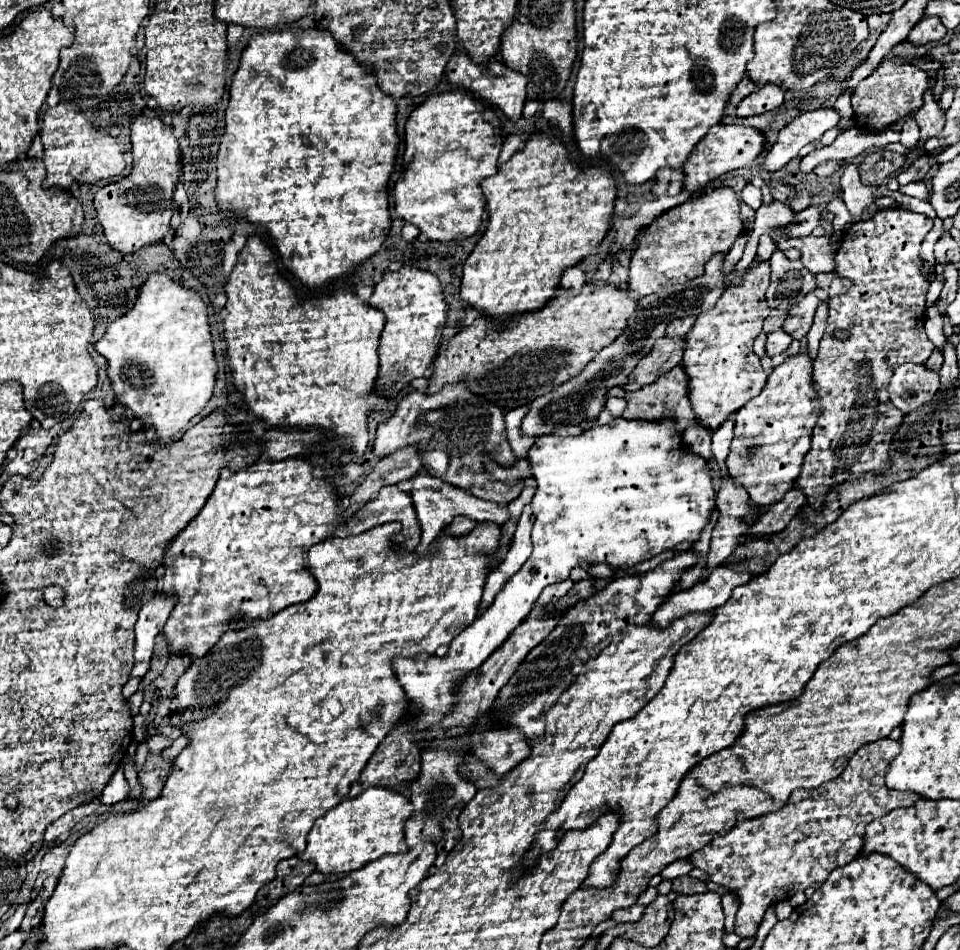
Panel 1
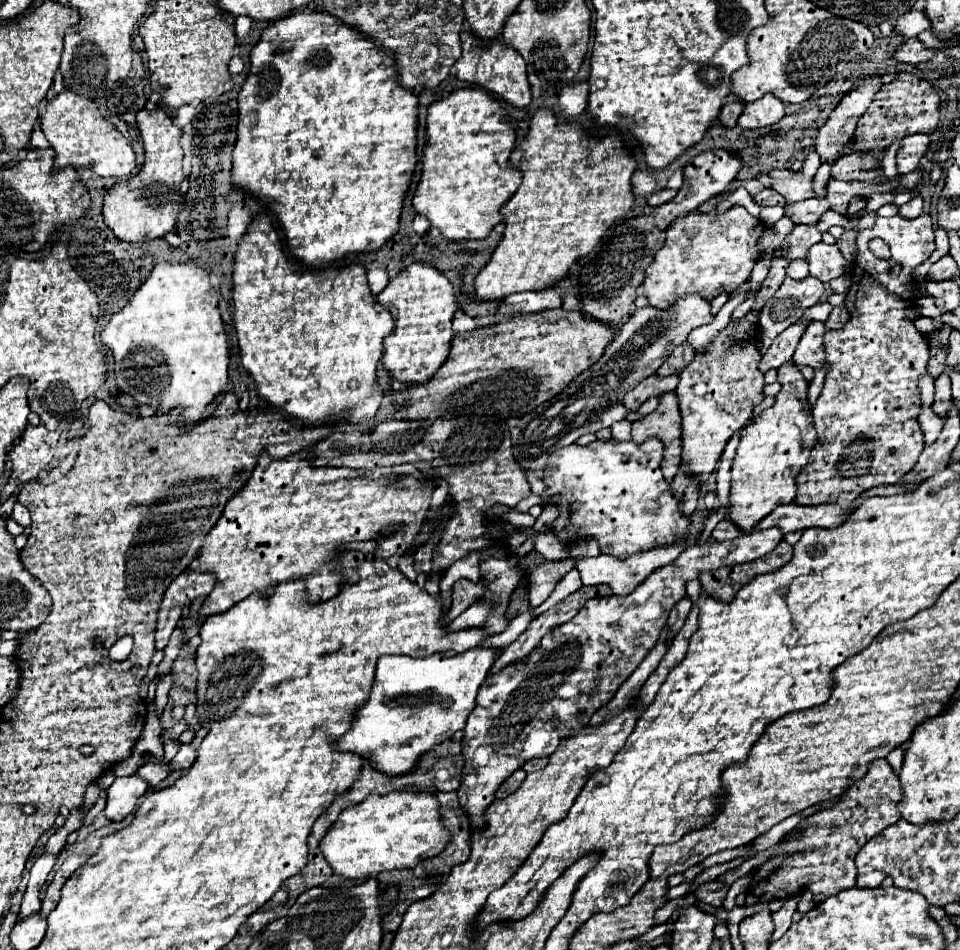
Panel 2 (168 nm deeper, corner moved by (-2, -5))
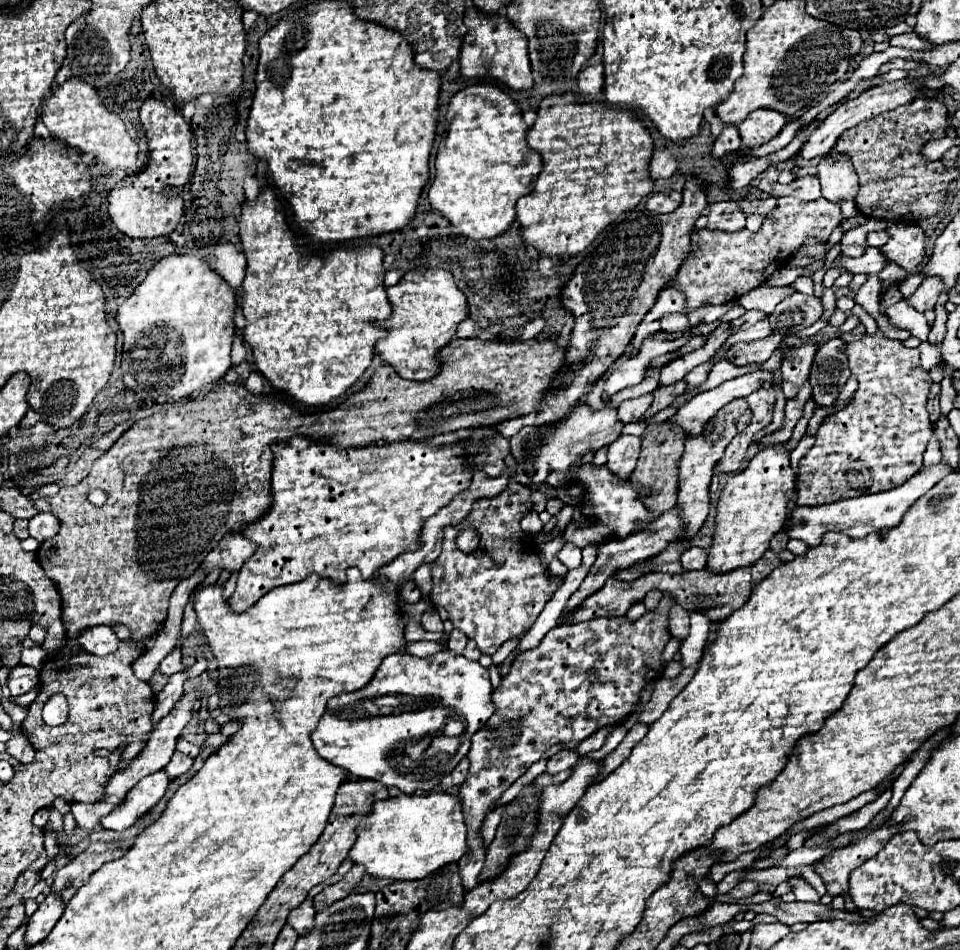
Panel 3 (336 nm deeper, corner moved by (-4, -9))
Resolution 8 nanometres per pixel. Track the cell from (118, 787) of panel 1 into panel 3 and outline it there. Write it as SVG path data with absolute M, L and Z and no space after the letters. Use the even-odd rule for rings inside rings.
M163 770L157 774L149 774L149 778L143 778L141 782L137 782L137 786L133 786L127 792L125 800L121 802L121 806L117 806L117 810L101 818L103 828L115 832L123 832L131 828L151 806L155 806L161 800L167 786L169 786L169 778Z

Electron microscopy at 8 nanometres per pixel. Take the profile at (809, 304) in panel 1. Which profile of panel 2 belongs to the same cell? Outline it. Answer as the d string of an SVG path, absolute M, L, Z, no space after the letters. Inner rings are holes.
M811 322L811 326L805 330L797 352L793 354L793 362L797 366L809 366L813 370L825 368L829 370L829 362L825 358L823 350L823 334L825 334L825 324L823 322Z

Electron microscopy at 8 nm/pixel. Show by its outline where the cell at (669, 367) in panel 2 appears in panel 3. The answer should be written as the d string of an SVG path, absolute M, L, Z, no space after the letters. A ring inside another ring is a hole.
M679 380L679 382L669 384L669 386L657 386L657 388L653 390L655 400L653 400L653 404L649 406L649 410L645 412L645 418L651 418L651 416L653 416L653 414L657 414L659 410L667 408L667 406L675 400L675 396L683 394L683 390L685 390L685 388L687 388L687 382L685 382L685 380Z

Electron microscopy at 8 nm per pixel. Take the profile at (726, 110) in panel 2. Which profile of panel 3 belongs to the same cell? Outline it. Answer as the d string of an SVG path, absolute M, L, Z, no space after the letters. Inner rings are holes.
M725 124L719 138L715 140L715 146L713 146L713 158L719 158L719 156L725 156L727 152L733 152L733 150L739 150L741 148L741 138L739 138L739 130L735 124Z

